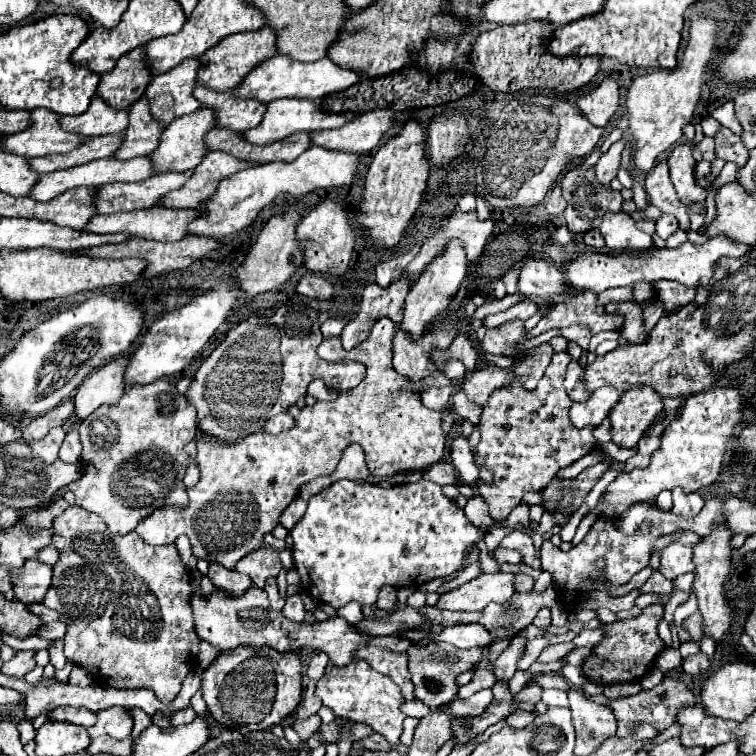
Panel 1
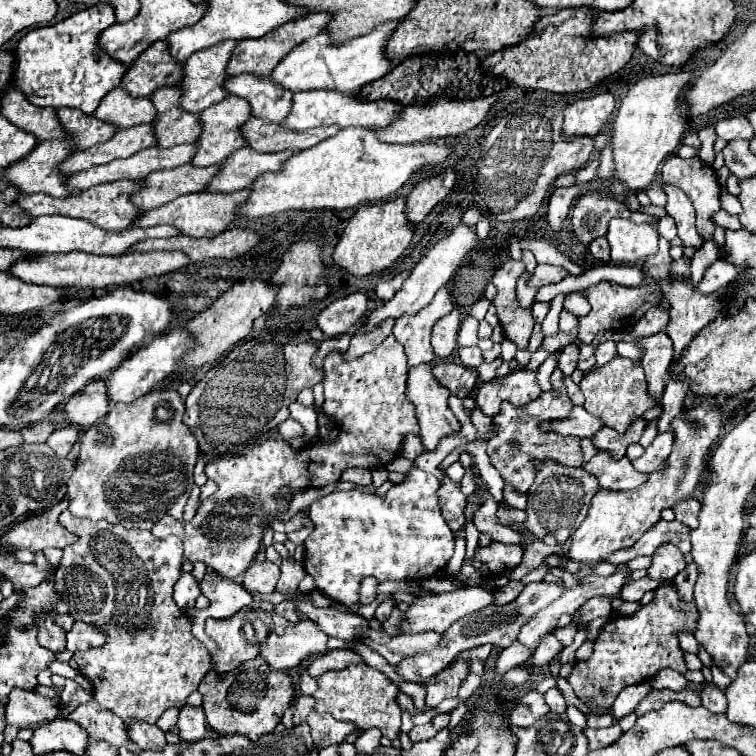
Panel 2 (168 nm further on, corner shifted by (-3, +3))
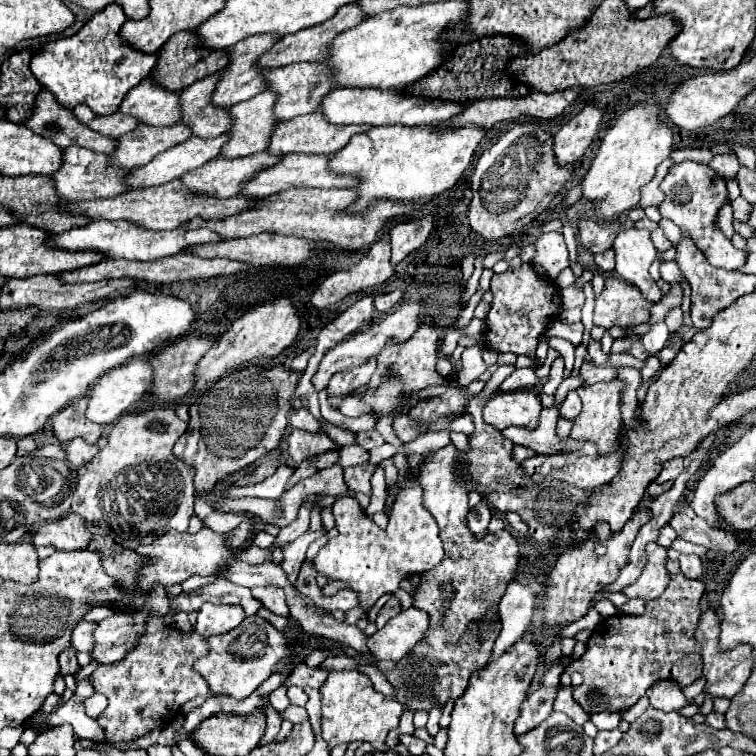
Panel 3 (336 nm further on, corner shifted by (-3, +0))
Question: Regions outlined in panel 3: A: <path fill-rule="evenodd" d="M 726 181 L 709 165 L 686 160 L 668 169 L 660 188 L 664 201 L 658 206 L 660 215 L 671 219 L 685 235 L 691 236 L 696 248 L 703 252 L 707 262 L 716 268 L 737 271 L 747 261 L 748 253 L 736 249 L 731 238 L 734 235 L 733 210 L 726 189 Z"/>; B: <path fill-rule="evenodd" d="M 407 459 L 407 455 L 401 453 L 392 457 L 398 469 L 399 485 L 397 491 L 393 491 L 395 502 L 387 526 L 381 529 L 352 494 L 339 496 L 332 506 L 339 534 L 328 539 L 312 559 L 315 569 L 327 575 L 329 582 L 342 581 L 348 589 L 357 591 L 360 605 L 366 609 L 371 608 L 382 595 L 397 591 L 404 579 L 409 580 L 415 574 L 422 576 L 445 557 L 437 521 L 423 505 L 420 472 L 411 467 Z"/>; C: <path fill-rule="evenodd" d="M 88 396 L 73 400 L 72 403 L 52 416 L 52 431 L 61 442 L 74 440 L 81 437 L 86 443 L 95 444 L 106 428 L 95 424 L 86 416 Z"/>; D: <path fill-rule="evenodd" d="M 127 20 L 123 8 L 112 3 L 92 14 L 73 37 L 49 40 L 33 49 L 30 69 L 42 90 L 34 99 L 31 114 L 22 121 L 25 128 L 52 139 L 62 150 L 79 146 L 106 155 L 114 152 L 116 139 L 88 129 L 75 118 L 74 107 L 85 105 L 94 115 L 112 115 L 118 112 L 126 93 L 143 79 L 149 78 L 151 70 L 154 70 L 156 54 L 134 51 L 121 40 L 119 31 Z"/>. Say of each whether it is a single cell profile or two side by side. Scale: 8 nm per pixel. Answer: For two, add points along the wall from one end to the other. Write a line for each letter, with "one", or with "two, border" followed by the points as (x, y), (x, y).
A: two, border (728, 203), (725, 203), (718, 210), (714, 220), (715, 225), (730, 238)
B: one
C: one
D: two, border (42, 89), (45, 88), (60, 104), (73, 110)

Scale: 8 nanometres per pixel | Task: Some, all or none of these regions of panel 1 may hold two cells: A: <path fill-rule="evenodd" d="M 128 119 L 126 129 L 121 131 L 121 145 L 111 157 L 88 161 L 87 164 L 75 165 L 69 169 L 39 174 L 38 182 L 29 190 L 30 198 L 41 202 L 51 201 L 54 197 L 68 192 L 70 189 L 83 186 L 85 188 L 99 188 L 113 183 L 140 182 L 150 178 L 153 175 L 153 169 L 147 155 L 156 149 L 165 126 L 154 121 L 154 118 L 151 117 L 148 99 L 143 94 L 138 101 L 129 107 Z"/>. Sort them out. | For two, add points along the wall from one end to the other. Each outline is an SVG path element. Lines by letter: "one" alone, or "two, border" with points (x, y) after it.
A: two, border (146, 156), (136, 156), (127, 159), (110, 157)

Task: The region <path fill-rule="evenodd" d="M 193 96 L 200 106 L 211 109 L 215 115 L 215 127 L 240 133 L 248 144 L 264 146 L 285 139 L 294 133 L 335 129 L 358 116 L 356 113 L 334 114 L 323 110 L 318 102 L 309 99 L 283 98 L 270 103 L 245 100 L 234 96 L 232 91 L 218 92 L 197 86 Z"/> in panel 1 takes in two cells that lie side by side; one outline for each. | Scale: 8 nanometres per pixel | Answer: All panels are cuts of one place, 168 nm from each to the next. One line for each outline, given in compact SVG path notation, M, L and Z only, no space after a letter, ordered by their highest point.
M197 86L193 96L200 106L211 109L215 115L215 127L244 133L262 122L267 104L234 96L232 91L218 92Z
M283 98L275 99L274 101L267 103L267 108L262 116L262 122L256 125L253 129L248 129L241 133L243 141L247 141L248 144L264 146L285 139L294 133L311 131L335 129L341 125L345 125L347 121L354 119L358 116L356 113L342 113L334 114L323 110L319 106L318 102L309 99L296 99L296 98Z

